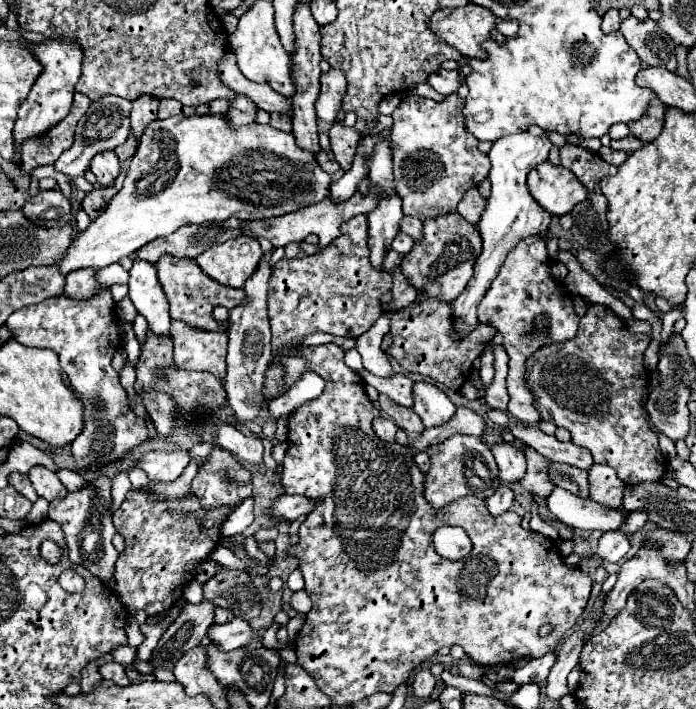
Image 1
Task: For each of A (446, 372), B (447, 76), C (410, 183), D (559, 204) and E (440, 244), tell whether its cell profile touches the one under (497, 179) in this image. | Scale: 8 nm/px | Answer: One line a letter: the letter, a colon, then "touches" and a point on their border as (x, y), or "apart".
A: touches (452, 326)
B: apart
C: touches (490, 166)
D: touches (531, 193)
E: touches (474, 263)

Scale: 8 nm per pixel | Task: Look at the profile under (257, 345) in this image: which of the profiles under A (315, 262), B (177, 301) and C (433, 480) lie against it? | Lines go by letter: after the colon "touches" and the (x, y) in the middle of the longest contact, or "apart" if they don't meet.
A: touches (268, 315)
B: touches (241, 302)
C: apart

